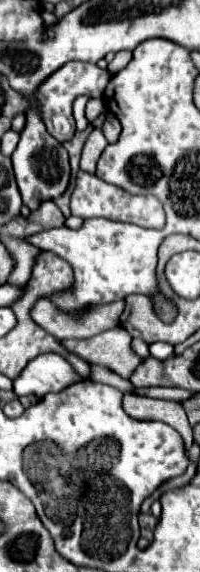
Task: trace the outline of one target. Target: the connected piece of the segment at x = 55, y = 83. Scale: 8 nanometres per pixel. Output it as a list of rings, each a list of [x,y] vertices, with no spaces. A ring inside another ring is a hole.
[[[68,62],[62,68],[58,68],[48,80],[44,80],[36,92],[34,92],[34,106],[38,108],[40,116],[44,121],[47,130],[58,142],[72,140],[76,126],[72,118],[72,102],[76,96],[102,96],[102,90],[106,88],[106,82],[110,80],[108,70],[100,70],[96,64],[90,62]]]

